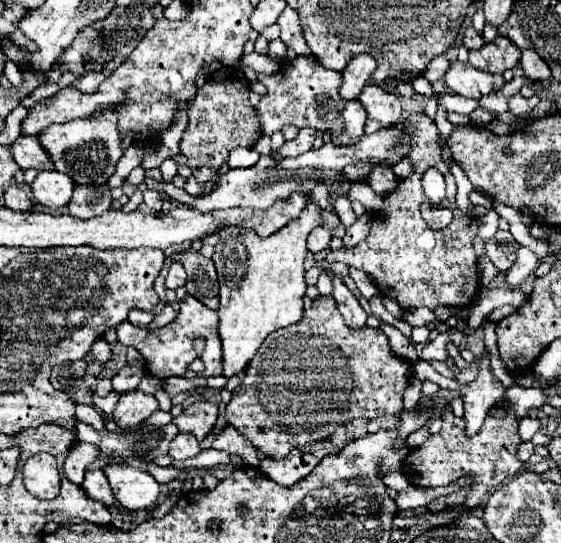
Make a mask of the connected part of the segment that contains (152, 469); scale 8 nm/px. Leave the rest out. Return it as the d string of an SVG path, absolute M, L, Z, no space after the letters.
M144 459L142 461L146 465L146 471L150 473L158 483L169 483L170 481L178 478L180 470L174 467L160 467L150 461L150 459Z

